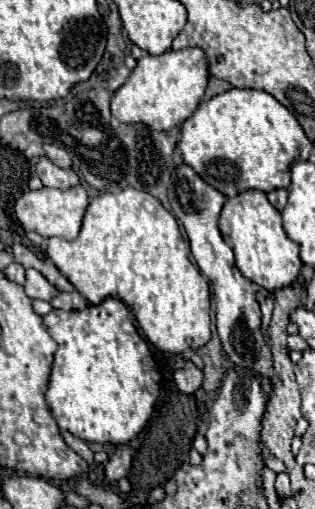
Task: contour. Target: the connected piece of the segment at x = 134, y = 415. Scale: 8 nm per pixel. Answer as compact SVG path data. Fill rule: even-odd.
M106 299L104 303L88 305L82 311L52 309L48 315L44 315L44 325L50 337L58 343L46 391L46 403L58 427L70 431L82 441L120 445L134 439L152 415L160 393L160 373L146 341L136 331L134 315L128 311L128 307L120 299Z

